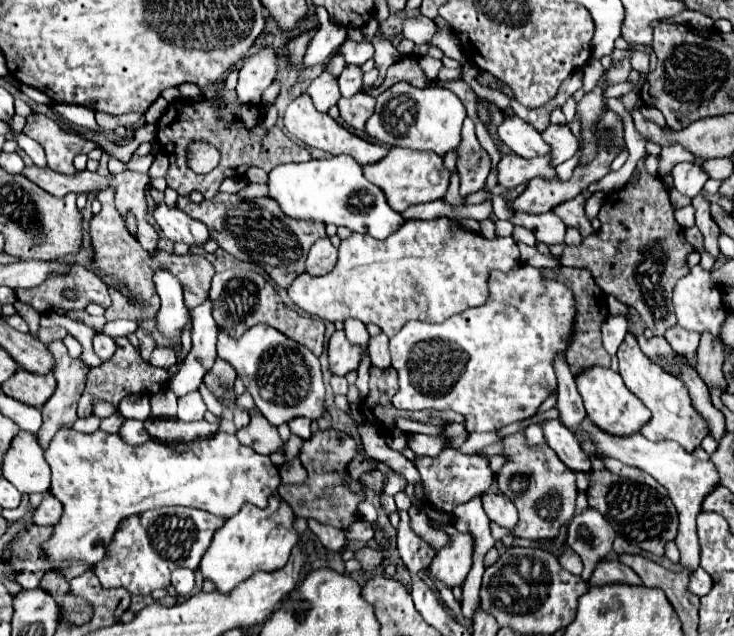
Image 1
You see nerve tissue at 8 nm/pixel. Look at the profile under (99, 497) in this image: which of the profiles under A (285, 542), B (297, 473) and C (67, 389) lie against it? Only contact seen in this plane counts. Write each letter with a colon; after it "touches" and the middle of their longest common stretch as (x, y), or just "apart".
A: touches (253, 504)
B: touches (279, 474)
C: touches (54, 435)

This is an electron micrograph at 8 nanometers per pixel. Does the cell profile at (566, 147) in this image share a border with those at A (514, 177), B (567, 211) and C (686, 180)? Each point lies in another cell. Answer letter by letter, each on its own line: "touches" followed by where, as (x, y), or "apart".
A: touches (552, 160)
B: apart
C: apart

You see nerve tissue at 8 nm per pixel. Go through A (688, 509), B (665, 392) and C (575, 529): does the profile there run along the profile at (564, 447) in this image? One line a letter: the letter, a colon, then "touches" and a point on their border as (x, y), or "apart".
A: touches (578, 439)
B: apart
C: apart

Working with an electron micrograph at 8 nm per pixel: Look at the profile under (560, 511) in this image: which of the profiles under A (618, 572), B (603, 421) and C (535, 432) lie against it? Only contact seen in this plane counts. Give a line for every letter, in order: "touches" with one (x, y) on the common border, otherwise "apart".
A: apart
B: apart
C: touches (530, 446)

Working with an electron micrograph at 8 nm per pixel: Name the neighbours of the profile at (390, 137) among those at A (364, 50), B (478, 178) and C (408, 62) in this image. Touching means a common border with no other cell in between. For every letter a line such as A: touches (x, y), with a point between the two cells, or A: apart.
A: apart
B: touches (460, 133)
C: touches (409, 82)

